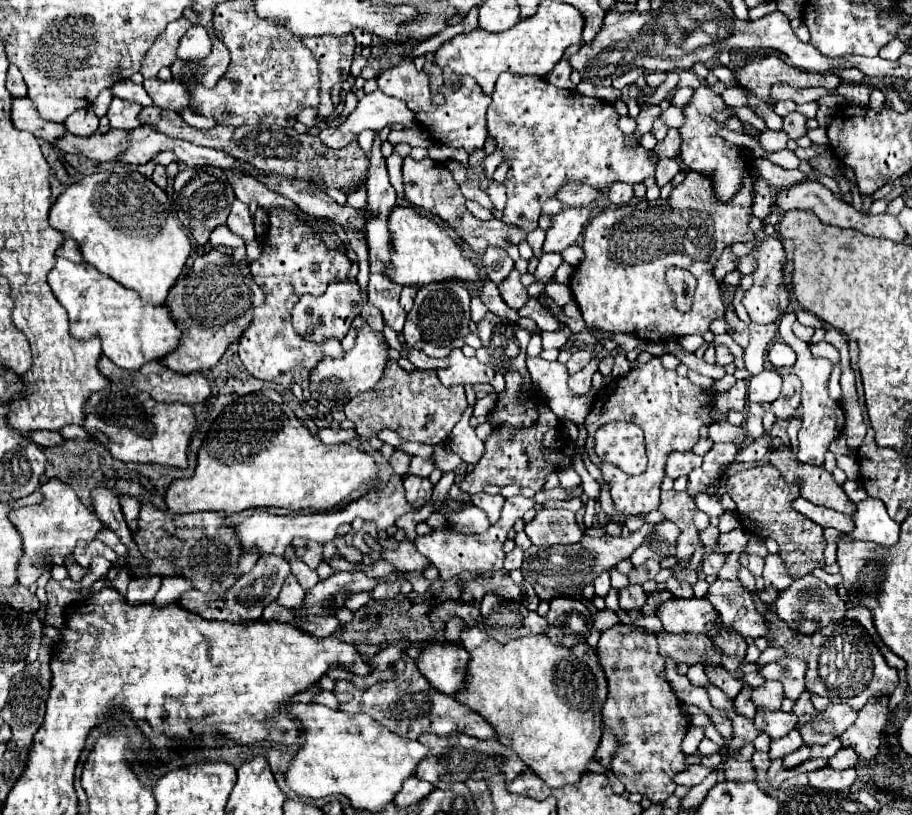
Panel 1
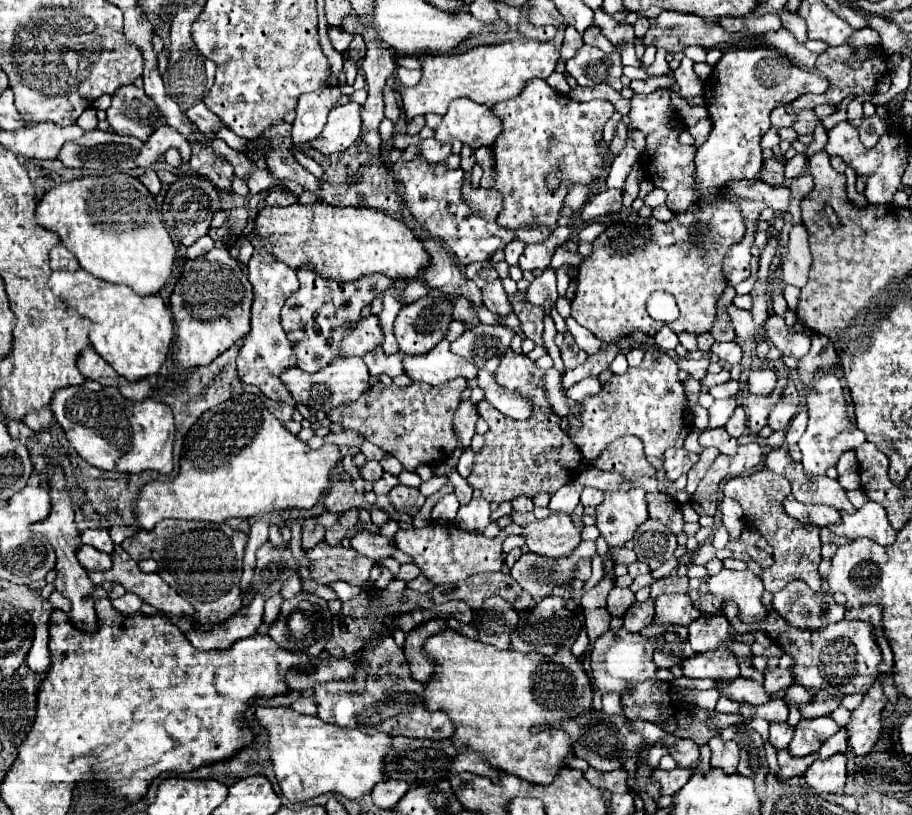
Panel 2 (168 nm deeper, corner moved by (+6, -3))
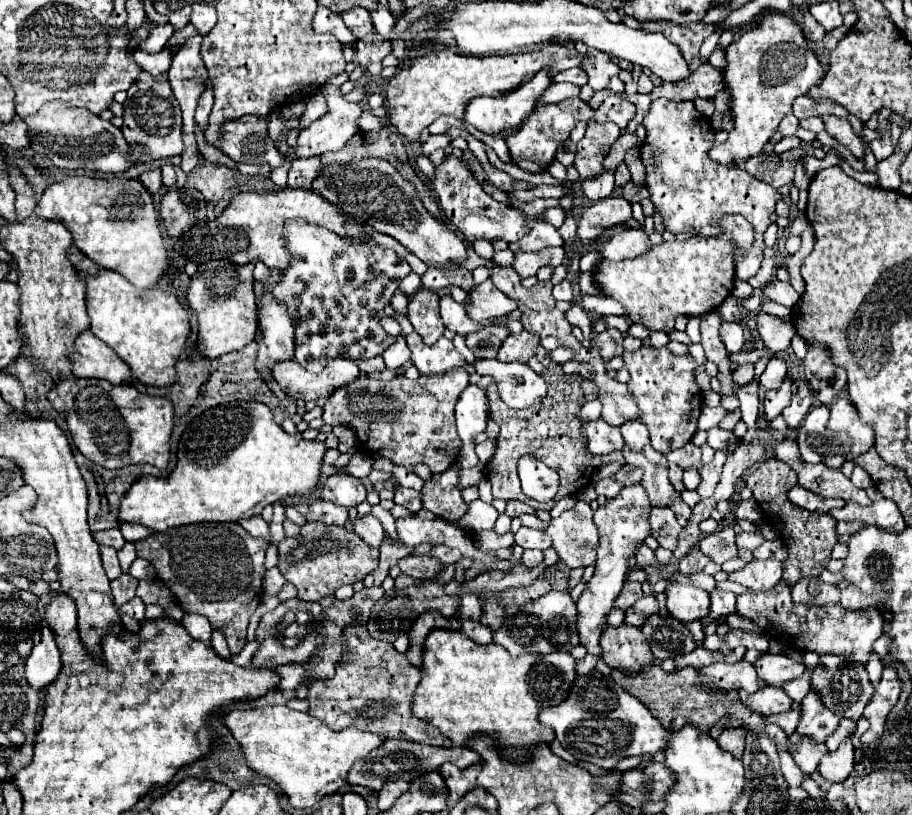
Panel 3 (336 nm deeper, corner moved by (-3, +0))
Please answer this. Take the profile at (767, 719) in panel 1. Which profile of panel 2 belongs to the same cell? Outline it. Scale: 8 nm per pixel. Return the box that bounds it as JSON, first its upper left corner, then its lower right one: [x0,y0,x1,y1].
[751,698,789,722]

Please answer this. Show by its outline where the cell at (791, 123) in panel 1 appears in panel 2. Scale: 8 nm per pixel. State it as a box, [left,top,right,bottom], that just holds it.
[787,108,819,136]

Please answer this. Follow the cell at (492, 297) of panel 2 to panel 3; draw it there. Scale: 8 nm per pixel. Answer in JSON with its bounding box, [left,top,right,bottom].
[464,279,516,323]

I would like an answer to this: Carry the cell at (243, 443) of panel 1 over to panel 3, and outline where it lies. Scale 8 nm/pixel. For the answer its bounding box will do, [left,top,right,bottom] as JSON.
[120,401,326,533]

